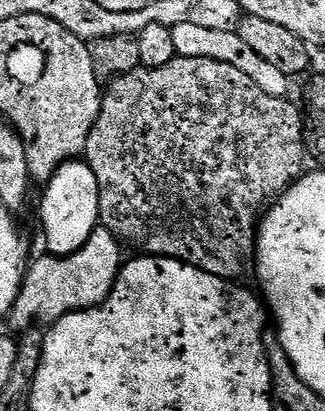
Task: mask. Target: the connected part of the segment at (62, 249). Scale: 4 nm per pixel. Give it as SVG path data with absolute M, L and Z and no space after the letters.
M80 158L65 163L44 184L45 196L41 199L41 227L45 230L45 243L48 254L70 255L75 253L89 240L95 226L95 208L99 205L99 181L95 181L95 173L91 173L89 164Z

